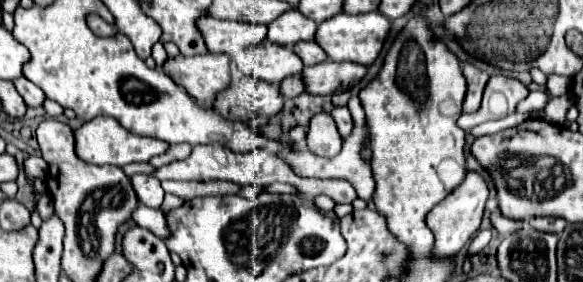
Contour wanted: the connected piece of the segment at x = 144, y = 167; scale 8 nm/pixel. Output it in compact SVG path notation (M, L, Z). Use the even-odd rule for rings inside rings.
M128 163L126 167L122 167L124 169L124 173L128 175L128 177L132 177L132 175L136 175L136 173L152 173L152 171L156 171L156 167L152 167L150 163Z

